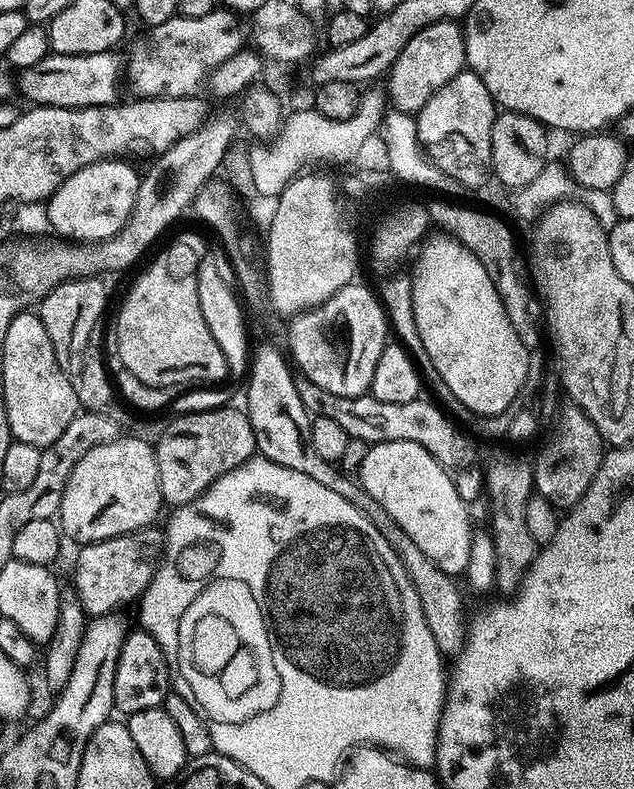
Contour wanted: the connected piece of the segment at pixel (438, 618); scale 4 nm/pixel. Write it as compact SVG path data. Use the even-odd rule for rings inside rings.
M378 502L368 504L368 508L363 508L362 514L366 514L370 522L374 522L378 534L382 534L382 538L386 538L386 542L390 542L390 546L398 554L398 562L402 562L418 594L418 602L422 602L422 614L426 614L426 626L430 626L430 634L434 634L438 650L445 657L453 657L463 647L466 635L466 622L461 612L462 600L456 590L457 581L445 574L433 560L426 558L426 554L418 550L414 538L410 538L410 534L406 534L406 530L402 530L402 526L398 526L398 522L394 522L394 518L390 518L390 514L386 514L382 506L378 506Z

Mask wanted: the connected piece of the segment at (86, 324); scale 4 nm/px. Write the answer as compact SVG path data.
M100 278L68 280L46 294L38 305L40 321L42 326L46 326L46 334L50 334L50 342L54 342L54 358L58 358L62 374L78 378L83 372L90 330L93 329L94 322L105 319L104 307L108 304L108 292L104 289L104 282Z

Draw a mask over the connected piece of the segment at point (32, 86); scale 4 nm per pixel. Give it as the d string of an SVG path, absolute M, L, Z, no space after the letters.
M115 51L85 56L49 54L43 66L19 69L20 92L33 105L46 108L86 108L111 105L117 99L116 82L121 81L122 64L116 61Z

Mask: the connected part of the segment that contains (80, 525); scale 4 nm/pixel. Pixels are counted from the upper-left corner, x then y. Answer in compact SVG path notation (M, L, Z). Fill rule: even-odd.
M129 434L100 446L94 446L74 466L62 494L58 513L58 527L65 537L77 540L77 545L93 544L99 540L109 540L115 536L126 536L129 532L147 529L156 520L162 509L160 487L158 486L158 466L156 449L151 443Z

